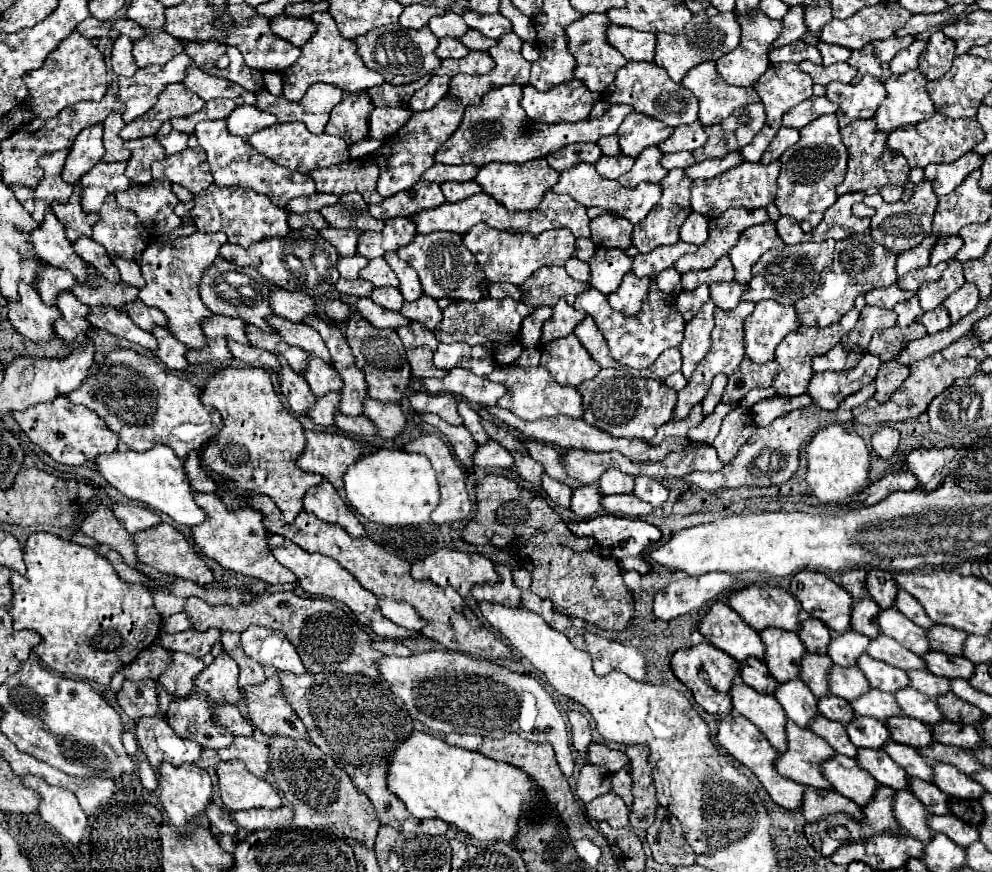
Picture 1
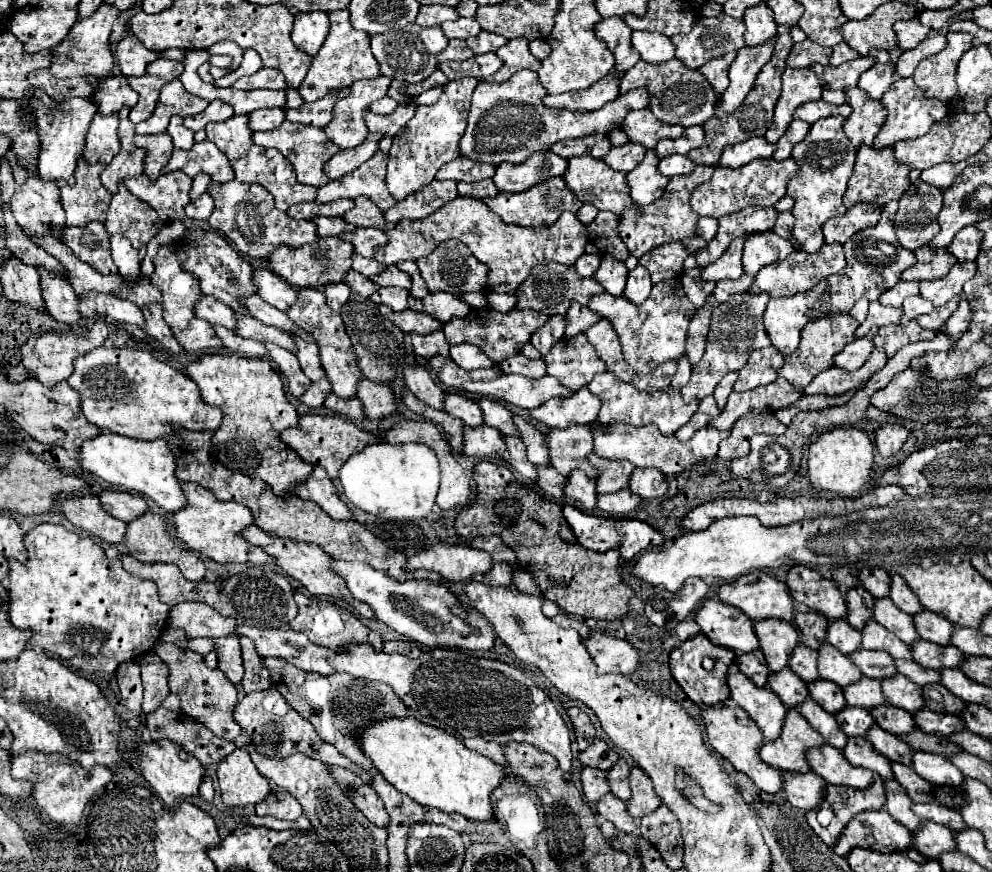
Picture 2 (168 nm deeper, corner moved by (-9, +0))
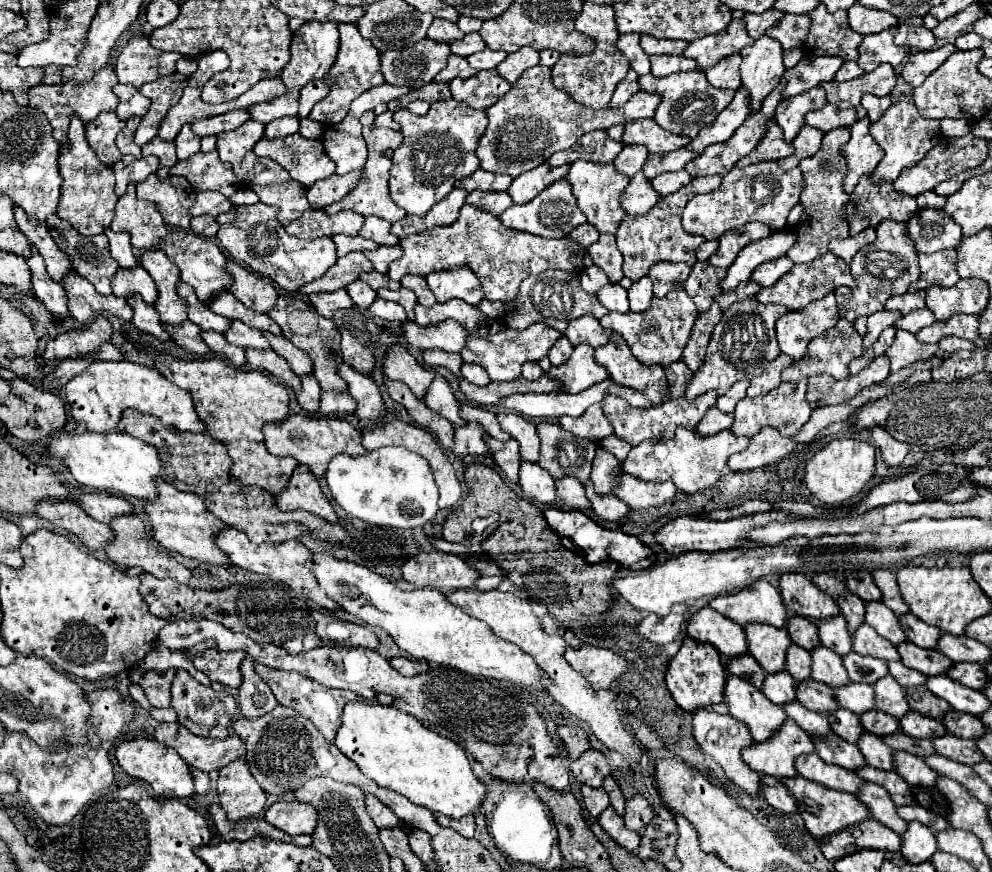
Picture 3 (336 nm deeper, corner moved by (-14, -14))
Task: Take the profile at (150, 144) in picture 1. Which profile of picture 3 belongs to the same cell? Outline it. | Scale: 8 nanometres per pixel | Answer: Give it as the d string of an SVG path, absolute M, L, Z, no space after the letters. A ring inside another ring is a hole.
M156 136L154 140L150 140L150 144L144 144L144 146L142 146L142 154L144 154L144 156L148 156L148 154L158 156L160 168L158 168L156 174L158 174L162 180L168 178L170 168L178 162L178 158L176 158L176 144L174 144L174 142L160 140L158 136Z

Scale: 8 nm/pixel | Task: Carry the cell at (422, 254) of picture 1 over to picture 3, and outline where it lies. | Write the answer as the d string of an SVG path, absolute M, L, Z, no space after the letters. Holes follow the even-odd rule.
M466 268L434 272L434 274L426 276L426 282L438 302L458 298L458 300L464 300L464 302L476 306L482 300L480 280L474 276L474 272L470 272Z

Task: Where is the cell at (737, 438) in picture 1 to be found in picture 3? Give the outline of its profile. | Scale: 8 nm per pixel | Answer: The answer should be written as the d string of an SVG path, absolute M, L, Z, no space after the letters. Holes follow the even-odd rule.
M764 428L760 434L750 438L750 446L746 450L730 456L728 468L734 472L764 468L788 456L796 448L798 448L798 442L794 438L782 436L776 428Z

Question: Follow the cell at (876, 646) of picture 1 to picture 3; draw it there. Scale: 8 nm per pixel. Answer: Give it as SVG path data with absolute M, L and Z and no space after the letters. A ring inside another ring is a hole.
M862 624L854 634L852 634L852 650L862 654L862 656L874 656L882 660L900 660L896 648L882 636L874 632L868 624Z

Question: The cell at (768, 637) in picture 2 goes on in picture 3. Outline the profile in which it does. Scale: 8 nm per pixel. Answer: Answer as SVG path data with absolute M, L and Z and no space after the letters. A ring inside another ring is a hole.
M746 624L746 642L748 654L756 658L756 662L768 672L780 672L786 660L786 648L792 644L788 632L784 628L774 628L768 624Z

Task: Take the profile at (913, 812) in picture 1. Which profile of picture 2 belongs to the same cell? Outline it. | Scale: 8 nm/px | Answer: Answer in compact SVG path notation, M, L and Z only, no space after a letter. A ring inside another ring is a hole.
M887 780L887 802L885 802L885 808L887 812L897 820L901 822L903 826L907 826L911 832L919 830L921 828L921 818L917 818L917 814L911 810L913 802L911 798L905 794L905 788L897 782L897 780Z

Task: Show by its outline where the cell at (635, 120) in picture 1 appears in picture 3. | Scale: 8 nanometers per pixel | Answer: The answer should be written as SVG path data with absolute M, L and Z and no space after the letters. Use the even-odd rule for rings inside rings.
M642 118L642 120L626 122L622 142L624 144L644 144L650 154L660 154L660 152L670 152L670 150L678 150L686 146L690 138L658 128L658 124L652 118Z

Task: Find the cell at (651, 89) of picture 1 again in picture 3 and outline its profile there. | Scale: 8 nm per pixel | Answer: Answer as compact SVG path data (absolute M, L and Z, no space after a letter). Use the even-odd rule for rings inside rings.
M702 70L670 74L670 76L664 76L664 78L656 78L654 74L646 74L646 76L640 76L638 82L640 82L642 90L658 92L662 96L662 102L656 108L654 120L664 130L670 130L674 134L682 134L682 136L688 136L688 138L694 138L706 124L712 124L716 120L716 116L732 102L734 94L736 94L736 90L710 86Z

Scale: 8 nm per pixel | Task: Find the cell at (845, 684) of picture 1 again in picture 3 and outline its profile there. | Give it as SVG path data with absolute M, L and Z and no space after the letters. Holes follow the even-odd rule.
M816 646L812 652L812 678L816 682L824 682L830 688L838 688L842 684L848 684L850 678L846 676L846 670L842 668L842 658L826 646Z

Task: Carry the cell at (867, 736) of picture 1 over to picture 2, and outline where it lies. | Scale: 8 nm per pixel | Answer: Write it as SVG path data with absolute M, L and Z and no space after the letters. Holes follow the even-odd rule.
M847 706L847 710L841 710L837 714L837 722L841 722L841 728L849 736L867 736L867 732L875 726L875 718L865 708L853 708Z

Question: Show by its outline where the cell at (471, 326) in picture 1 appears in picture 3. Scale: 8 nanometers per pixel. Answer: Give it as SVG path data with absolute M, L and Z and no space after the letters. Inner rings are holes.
M532 324L524 330L502 330L498 334L486 336L486 338L470 338L466 342L466 348L460 352L460 356L464 358L464 362L474 362L480 364L492 380L496 382L508 382L508 380L516 380L520 376L520 368L524 362L528 360L542 360L548 350L554 346L554 342L560 338L562 334L546 324Z

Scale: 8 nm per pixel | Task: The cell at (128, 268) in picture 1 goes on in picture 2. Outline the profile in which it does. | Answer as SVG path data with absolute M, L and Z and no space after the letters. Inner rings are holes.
M121 234L111 236L111 256L113 256L113 262L117 264L121 276L125 276L125 278L139 276L137 250L133 250L133 246L129 246L129 242L125 242L125 238L121 238Z

